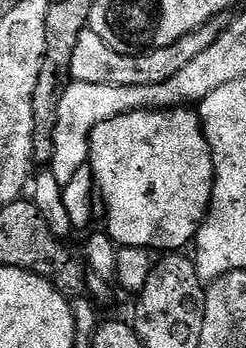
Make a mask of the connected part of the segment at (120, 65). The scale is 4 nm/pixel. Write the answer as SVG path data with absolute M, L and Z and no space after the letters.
M225 17L213 18L211 22L188 32L188 36L176 40L176 44L146 50L143 54L116 52L116 48L104 44L104 40L100 40L100 36L96 36L94 30L87 28L80 32L80 40L76 40L76 48L72 52L70 78L84 84L108 84L109 86L164 84L164 80L172 80L172 76L176 76L176 72L180 72L186 65L192 64L192 60L196 60L196 56L200 56L200 52L212 48L212 44L216 44L218 37L226 31L227 25Z

